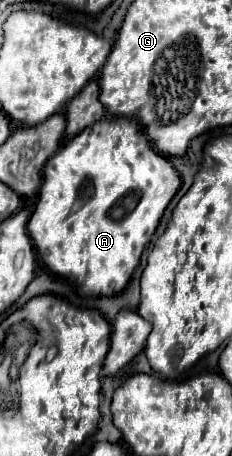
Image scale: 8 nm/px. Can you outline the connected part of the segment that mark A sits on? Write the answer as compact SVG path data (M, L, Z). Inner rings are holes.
M132 118L100 120L68 140L44 166L44 180L36 208L28 220L28 232L42 262L58 276L76 284L80 296L116 296L140 264L142 250L158 228L158 222L180 188L174 166L154 152L148 138Z

